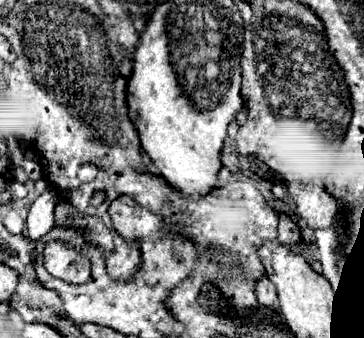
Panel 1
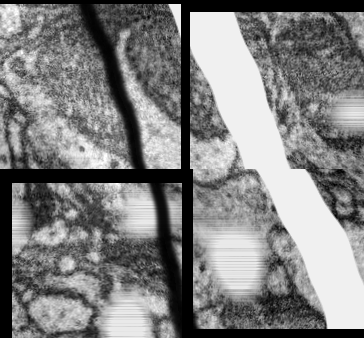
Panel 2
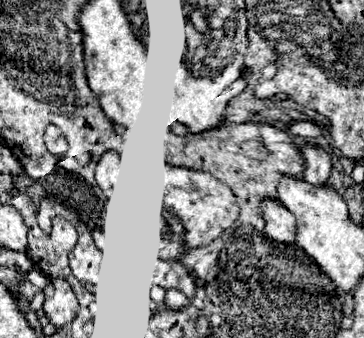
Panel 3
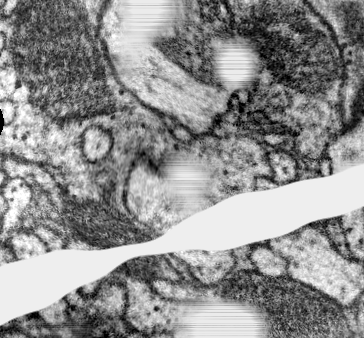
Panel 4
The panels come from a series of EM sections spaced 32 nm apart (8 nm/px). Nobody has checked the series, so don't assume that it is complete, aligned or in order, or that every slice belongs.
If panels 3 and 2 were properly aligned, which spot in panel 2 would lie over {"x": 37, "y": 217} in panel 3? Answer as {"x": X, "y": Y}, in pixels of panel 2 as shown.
{"x": 111, "y": 293}

